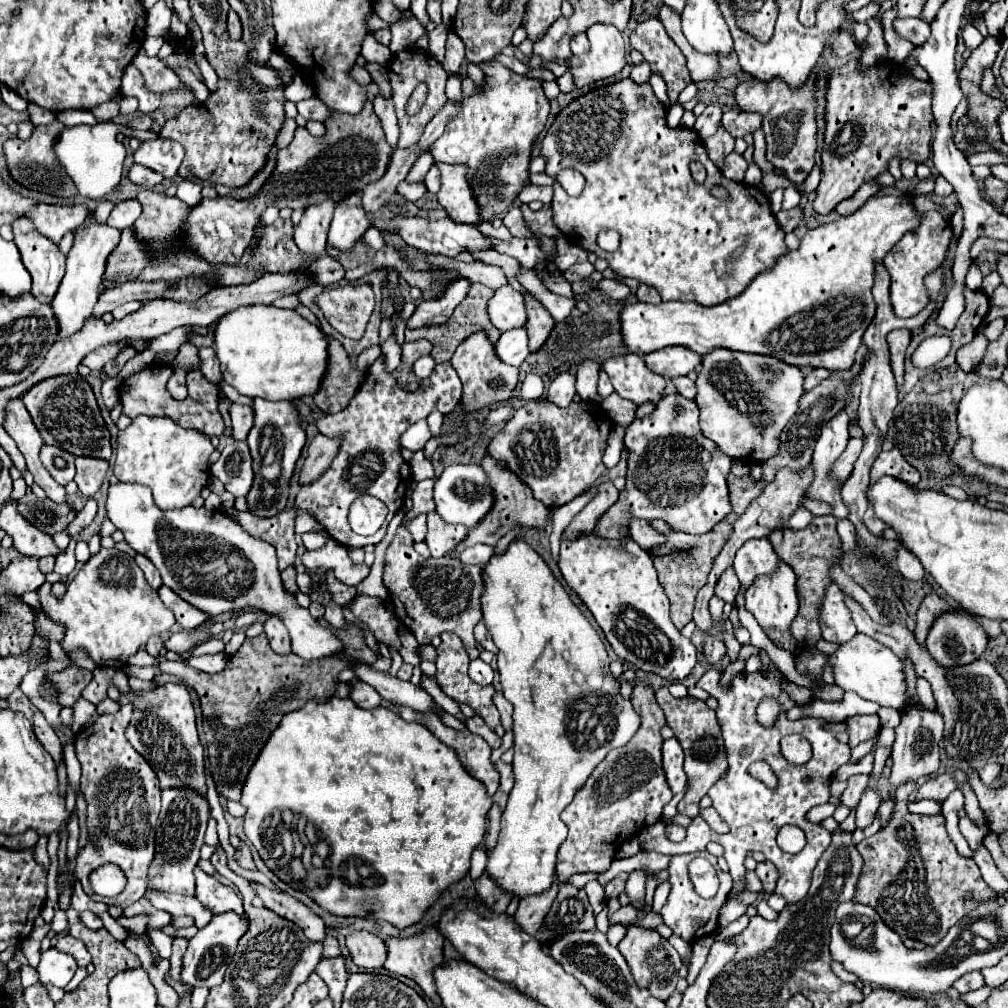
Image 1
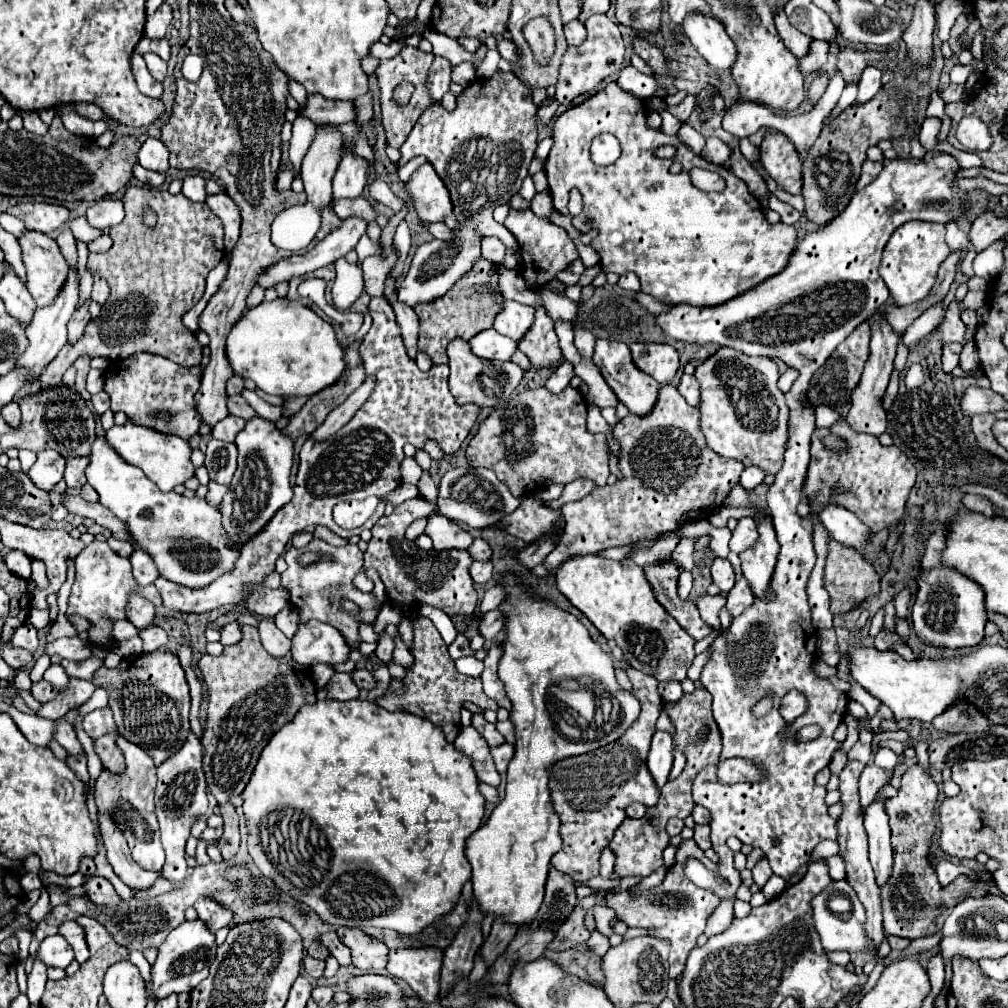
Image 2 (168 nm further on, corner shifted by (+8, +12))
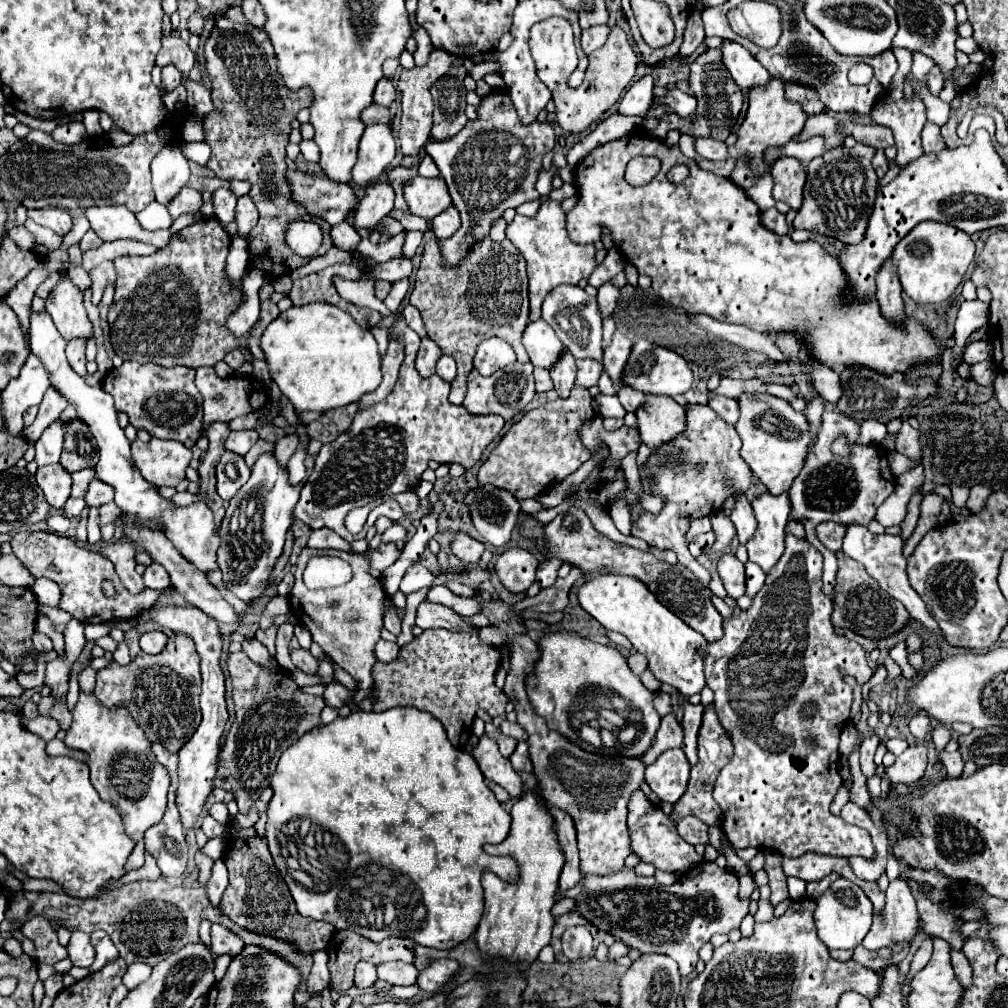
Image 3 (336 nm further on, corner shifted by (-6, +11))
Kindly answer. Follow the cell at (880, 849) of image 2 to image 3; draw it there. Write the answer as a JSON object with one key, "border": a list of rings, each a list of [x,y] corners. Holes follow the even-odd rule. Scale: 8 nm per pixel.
{"border":[[[896,877],[886,889],[886,907],[882,915],[874,915],[874,925],[862,941],[866,949],[888,947],[892,941],[912,941],[920,927],[916,901],[906,879]]]}

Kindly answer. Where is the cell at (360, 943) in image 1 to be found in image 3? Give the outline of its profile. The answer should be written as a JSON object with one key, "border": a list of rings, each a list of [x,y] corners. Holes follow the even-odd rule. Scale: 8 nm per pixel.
{"border":[[[404,961],[380,963],[376,969],[378,969],[378,979],[382,979],[390,985],[414,985],[416,975],[418,975],[418,969]]]}

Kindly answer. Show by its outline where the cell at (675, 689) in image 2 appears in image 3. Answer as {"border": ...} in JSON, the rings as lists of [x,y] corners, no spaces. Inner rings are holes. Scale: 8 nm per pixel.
{"border":[[[676,693],[676,703],[680,703],[680,707],[684,709],[684,719],[682,719],[682,727],[684,727],[684,743],[682,749],[690,761],[690,765],[694,767],[698,761],[696,755],[696,735],[700,729],[700,721],[702,721],[702,705],[692,705],[688,701],[688,697],[684,697],[682,693]]]}

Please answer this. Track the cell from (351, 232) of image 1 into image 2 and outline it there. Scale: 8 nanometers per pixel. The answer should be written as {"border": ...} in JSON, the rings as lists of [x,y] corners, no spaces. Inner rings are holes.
{"border":[[[344,154],[334,176],[334,198],[358,198],[368,184],[370,162],[360,156]]]}

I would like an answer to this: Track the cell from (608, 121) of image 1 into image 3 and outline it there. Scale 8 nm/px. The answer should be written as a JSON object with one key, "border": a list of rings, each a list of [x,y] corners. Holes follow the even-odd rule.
{"border":[[[632,131],[626,137],[592,149],[576,165],[574,175],[578,203],[566,215],[566,227],[572,241],[596,243],[598,239],[602,239],[600,225],[606,225],[610,229],[612,243],[624,253],[630,263],[634,263],[640,275],[648,275],[652,279],[654,293],[660,295],[664,301],[682,307],[686,313],[704,313],[718,321],[740,323],[760,333],[800,333],[808,341],[812,355],[820,363],[836,371],[842,371],[846,365],[864,365],[884,375],[890,375],[894,371],[904,373],[912,363],[920,359],[932,361],[942,353],[940,343],[922,323],[908,319],[906,329],[898,329],[880,315],[880,307],[876,301],[866,303],[840,295],[844,293],[846,277],[836,257],[828,255],[816,241],[794,243],[790,235],[776,235],[774,231],[766,229],[760,221],[758,205],[746,195],[742,187],[738,187],[728,177],[716,177],[714,173],[702,171],[696,161],[688,159],[680,151],[678,145],[668,145],[664,141],[656,141],[654,137]],[[636,155],[654,155],[662,161],[662,169],[658,171],[658,175],[644,187],[632,187],[624,179],[626,165]],[[680,163],[690,167],[690,175],[686,181],[676,185],[666,179],[666,173]]]}

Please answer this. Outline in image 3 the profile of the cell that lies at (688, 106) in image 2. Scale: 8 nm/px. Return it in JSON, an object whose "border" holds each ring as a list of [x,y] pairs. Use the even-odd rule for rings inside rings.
{"border":[[[672,89],[666,97],[654,97],[654,101],[670,105],[672,111],[676,115],[680,115],[680,117],[688,117],[688,115],[692,115],[696,111],[696,97],[686,95],[682,91],[678,91],[678,89]]]}

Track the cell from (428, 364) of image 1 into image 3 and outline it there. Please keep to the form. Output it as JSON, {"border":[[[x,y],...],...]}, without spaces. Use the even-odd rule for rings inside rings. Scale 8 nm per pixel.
{"border":[[[442,355],[438,359],[438,365],[436,365],[436,373],[444,379],[444,381],[452,381],[456,377],[456,363],[452,357],[448,355]]]}

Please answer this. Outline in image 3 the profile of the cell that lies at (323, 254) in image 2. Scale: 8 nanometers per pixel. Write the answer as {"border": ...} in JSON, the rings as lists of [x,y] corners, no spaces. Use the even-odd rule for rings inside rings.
{"border":[[[374,183],[366,189],[366,195],[360,199],[358,209],[354,211],[354,229],[376,227],[376,223],[392,211],[394,189],[388,183]]]}

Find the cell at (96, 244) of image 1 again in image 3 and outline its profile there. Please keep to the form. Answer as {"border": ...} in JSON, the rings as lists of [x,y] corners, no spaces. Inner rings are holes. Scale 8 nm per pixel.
{"border":[[[30,355],[20,375],[2,391],[4,423],[10,433],[20,433],[24,429],[22,413],[30,405],[40,405],[48,387],[48,373],[44,373],[44,365],[40,365],[36,355]]]}

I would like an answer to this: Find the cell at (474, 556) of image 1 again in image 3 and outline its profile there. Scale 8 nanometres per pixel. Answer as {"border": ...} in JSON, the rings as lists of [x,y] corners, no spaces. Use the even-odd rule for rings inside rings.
{"border":[[[512,547],[504,551],[496,561],[496,573],[502,585],[512,593],[526,591],[536,581],[536,569],[540,561],[530,551]]]}

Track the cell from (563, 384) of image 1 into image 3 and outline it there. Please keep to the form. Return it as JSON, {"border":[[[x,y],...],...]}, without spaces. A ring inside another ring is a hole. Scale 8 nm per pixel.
{"border":[[[578,359],[576,361],[578,365],[578,377],[576,377],[576,385],[580,387],[594,387],[600,379],[600,373],[602,373],[602,365],[594,359]]]}

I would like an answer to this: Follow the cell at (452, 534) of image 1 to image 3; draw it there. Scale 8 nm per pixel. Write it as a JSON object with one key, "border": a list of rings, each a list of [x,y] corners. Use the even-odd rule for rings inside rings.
{"border":[[[456,533],[454,541],[450,543],[450,549],[462,563],[478,563],[478,559],[486,547],[484,547],[484,543],[472,539],[466,533]]]}

